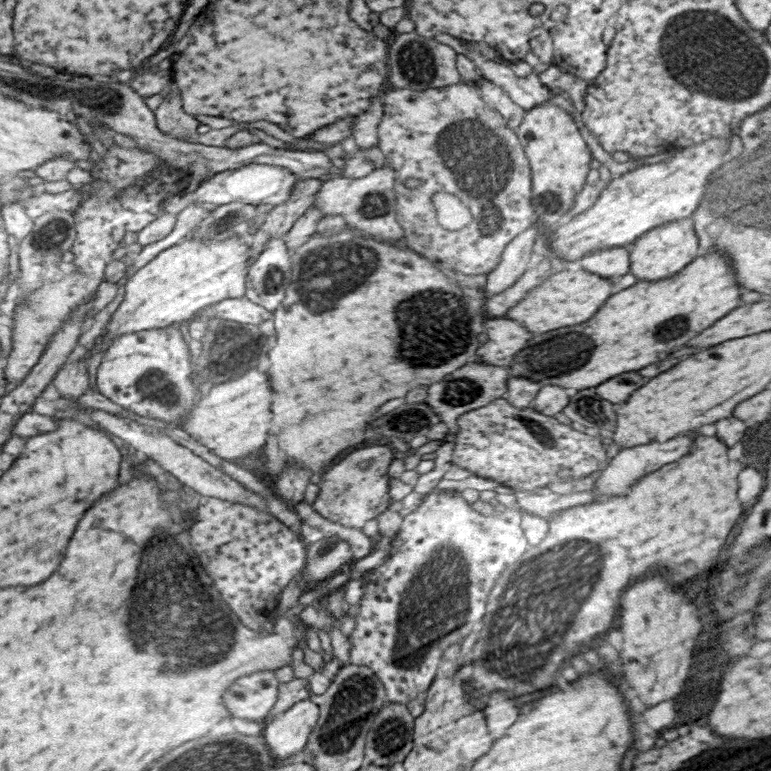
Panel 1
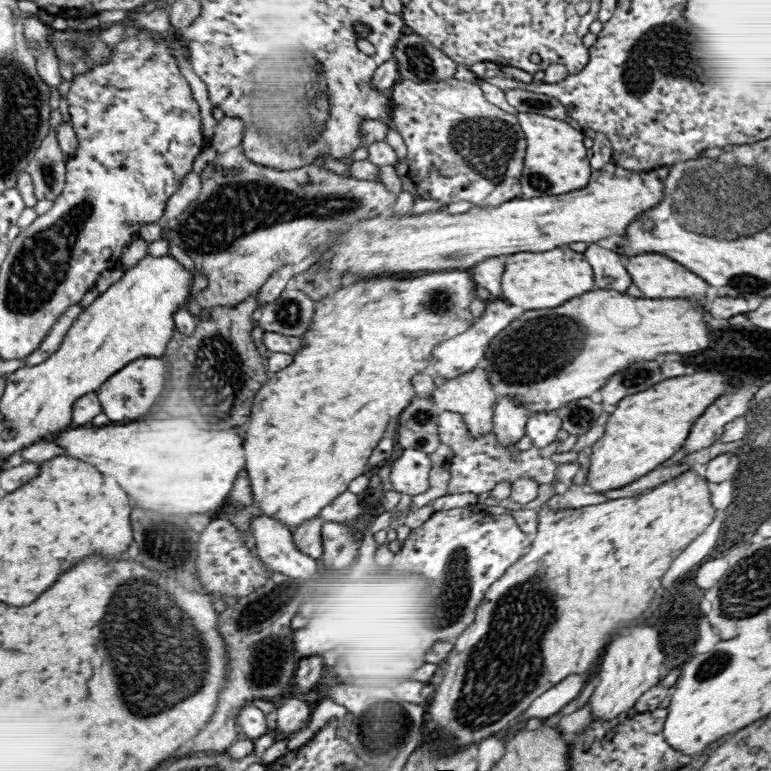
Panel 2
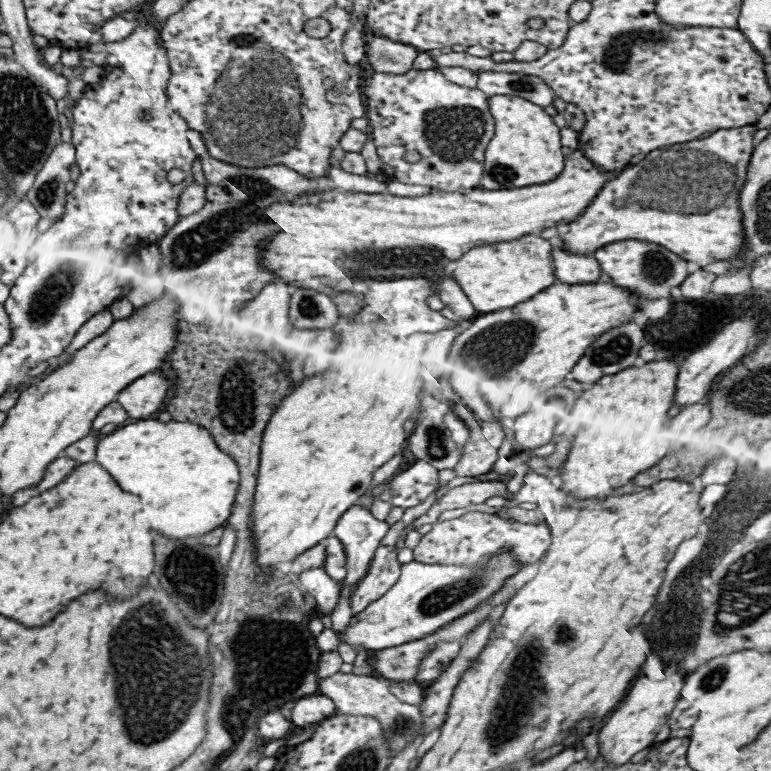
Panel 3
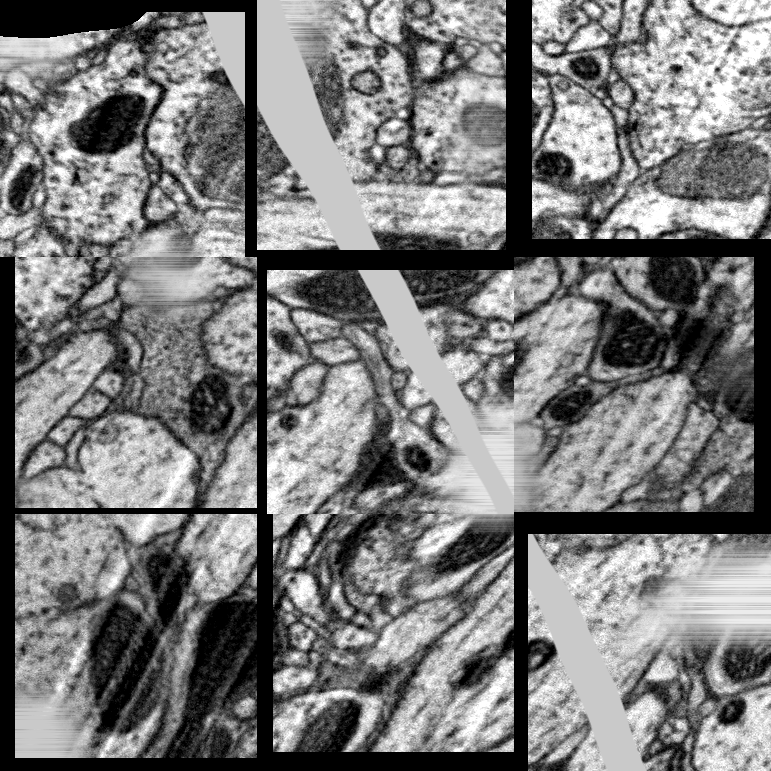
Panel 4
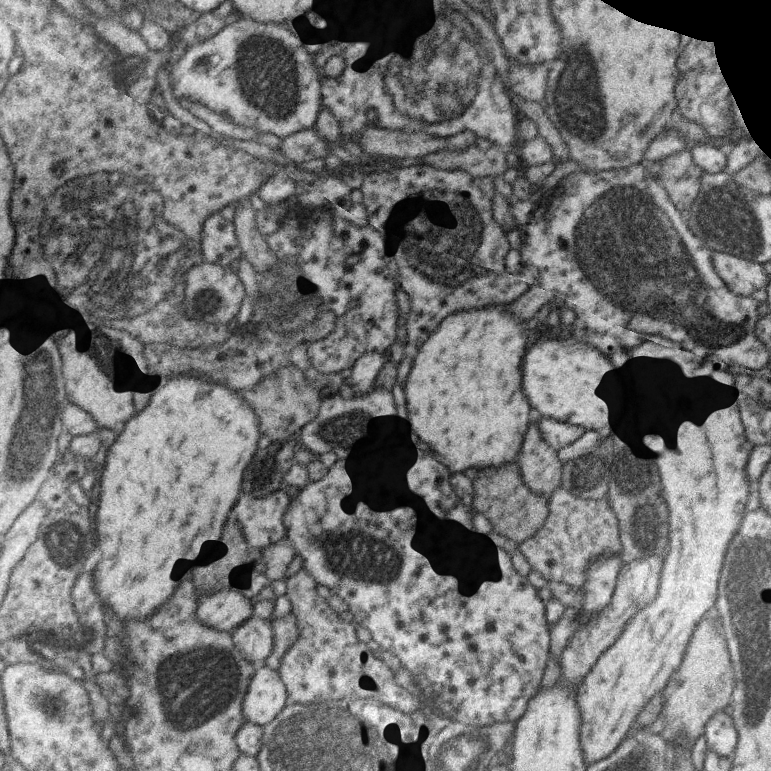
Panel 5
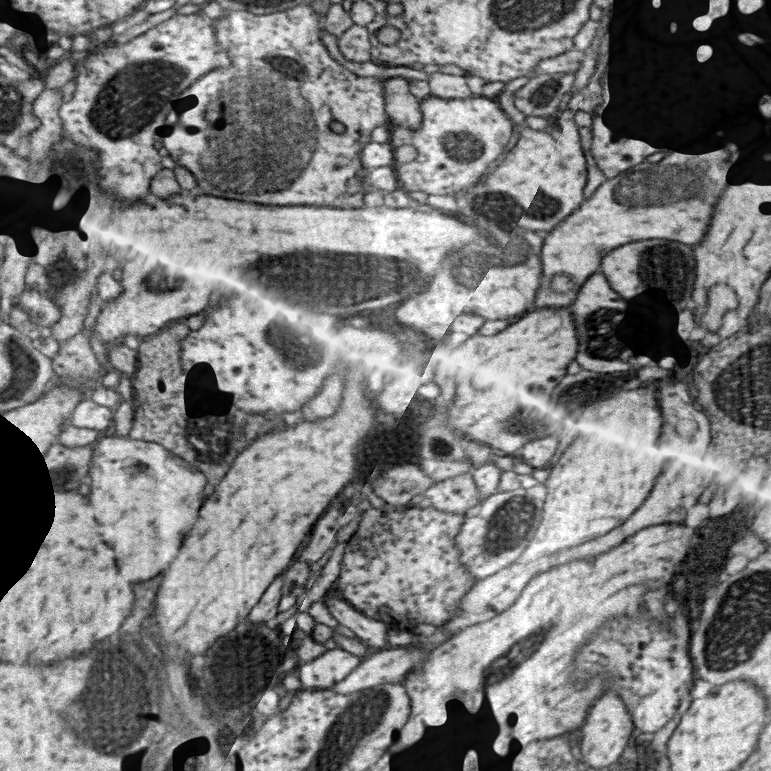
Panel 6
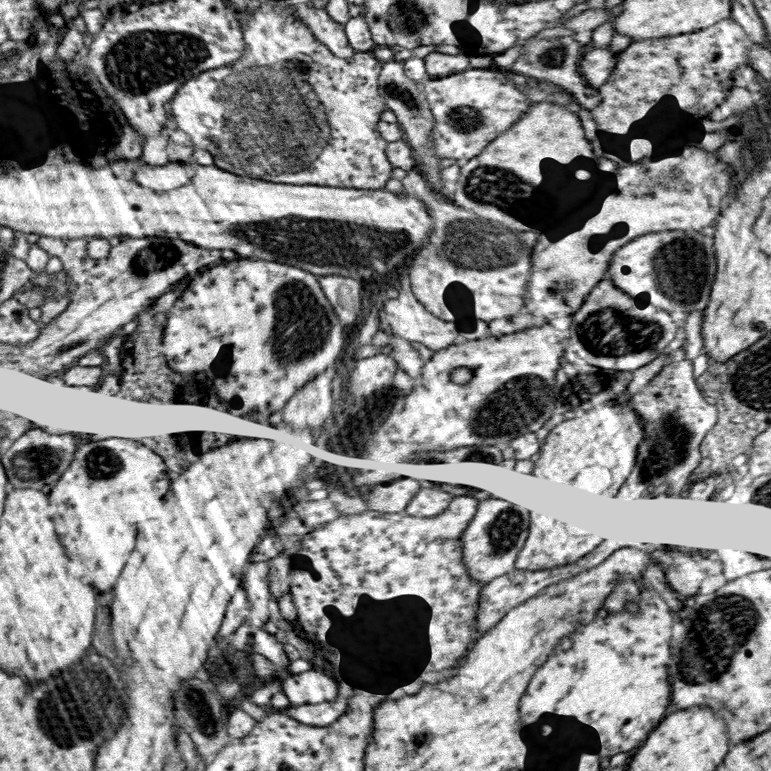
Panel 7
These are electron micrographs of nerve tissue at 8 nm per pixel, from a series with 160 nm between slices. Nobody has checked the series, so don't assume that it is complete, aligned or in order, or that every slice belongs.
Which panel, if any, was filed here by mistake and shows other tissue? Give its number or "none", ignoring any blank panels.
5

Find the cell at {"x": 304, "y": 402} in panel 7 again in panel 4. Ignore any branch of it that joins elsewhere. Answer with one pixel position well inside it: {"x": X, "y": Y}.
{"x": 305, "y": 385}

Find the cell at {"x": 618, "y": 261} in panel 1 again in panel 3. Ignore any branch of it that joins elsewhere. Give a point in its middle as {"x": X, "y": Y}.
{"x": 570, "y": 269}

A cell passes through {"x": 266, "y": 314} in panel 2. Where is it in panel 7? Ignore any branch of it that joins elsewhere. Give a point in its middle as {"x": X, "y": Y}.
{"x": 346, "y": 295}

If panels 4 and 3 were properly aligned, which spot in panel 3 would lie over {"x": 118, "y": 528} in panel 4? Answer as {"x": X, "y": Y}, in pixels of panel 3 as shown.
{"x": 143, "y": 545}

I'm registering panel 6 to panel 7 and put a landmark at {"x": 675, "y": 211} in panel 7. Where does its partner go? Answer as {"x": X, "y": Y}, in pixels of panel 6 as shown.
{"x": 652, "y": 217}

